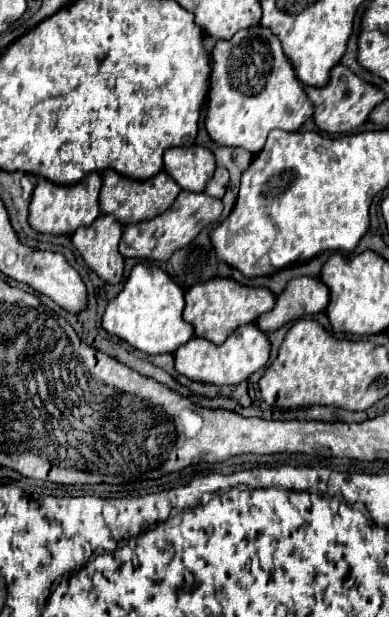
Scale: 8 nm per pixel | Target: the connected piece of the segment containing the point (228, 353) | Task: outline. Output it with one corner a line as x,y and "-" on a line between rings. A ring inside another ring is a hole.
248,323
238,327
222,345
214,345
206,339
192,337
188,343
180,345
178,351
174,353
174,367
180,375
192,381
212,385
236,385
246,381
258,369
262,369
268,363
268,357
270,357
268,337
254,323

